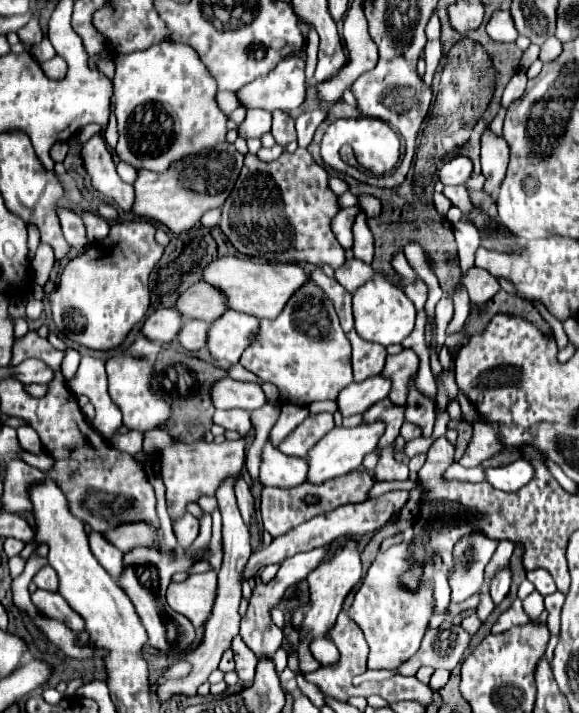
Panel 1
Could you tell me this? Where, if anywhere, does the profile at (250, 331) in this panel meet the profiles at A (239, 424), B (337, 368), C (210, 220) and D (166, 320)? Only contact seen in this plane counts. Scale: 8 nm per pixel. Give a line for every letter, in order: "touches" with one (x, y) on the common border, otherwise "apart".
A: apart
B: touches (251, 342)
C: apart
D: apart

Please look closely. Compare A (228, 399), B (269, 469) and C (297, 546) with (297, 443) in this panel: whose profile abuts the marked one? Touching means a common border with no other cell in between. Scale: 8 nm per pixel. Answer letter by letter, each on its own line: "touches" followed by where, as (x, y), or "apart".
A: apart
B: touches (290, 455)
C: apart

